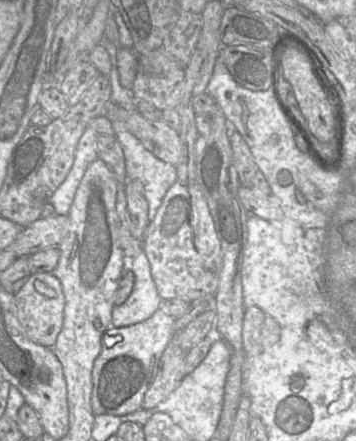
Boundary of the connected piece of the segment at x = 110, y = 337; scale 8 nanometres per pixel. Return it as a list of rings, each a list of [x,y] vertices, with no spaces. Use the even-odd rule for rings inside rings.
[[[158,309],[147,320],[126,327],[110,327],[102,337],[102,349],[92,369],[91,406],[95,416],[123,416],[141,408],[161,356],[174,336],[176,318]]]

